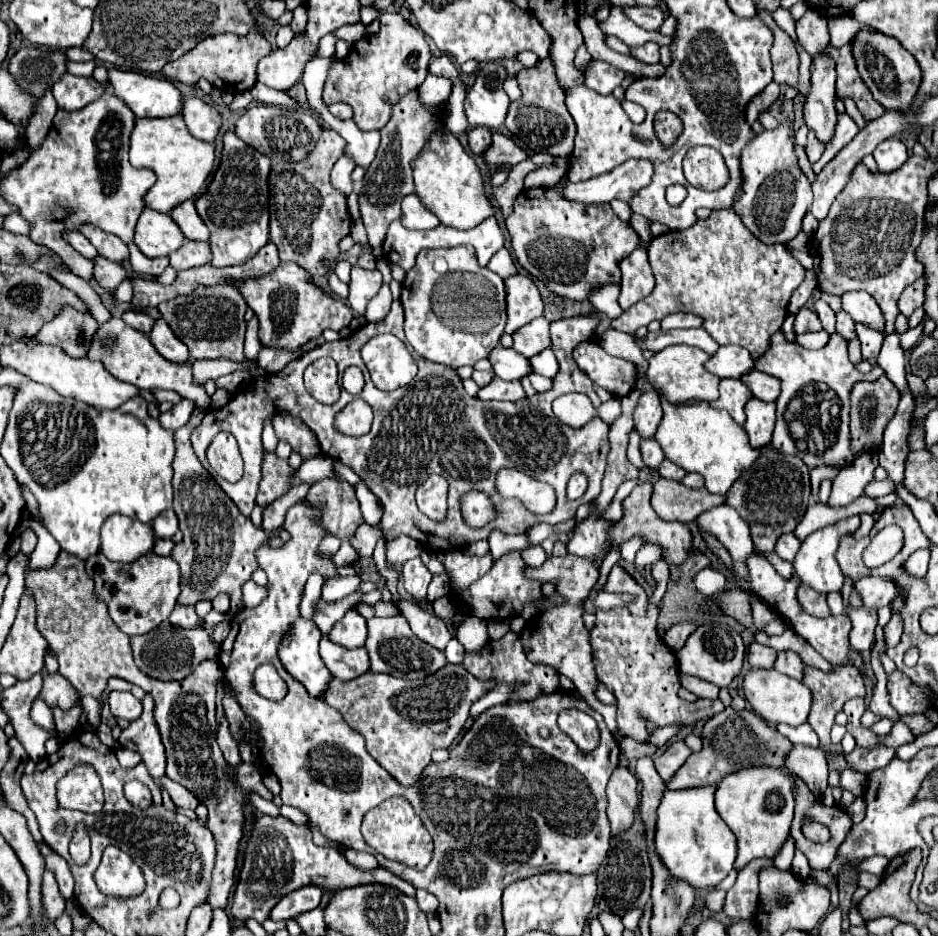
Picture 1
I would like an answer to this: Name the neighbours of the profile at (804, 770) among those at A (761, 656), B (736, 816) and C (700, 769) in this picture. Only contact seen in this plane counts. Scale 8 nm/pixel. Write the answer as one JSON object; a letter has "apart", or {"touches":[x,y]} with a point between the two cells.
{"A":"apart","B":{"touches":[790,772]},"C":{"touches":[786,756]}}

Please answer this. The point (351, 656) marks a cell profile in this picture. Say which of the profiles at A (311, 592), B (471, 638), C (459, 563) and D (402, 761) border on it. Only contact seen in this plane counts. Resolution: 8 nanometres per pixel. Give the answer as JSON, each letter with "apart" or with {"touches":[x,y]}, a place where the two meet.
{"A":"apart","B":"apart","C":"apart","D":{"touches":[350,679]}}

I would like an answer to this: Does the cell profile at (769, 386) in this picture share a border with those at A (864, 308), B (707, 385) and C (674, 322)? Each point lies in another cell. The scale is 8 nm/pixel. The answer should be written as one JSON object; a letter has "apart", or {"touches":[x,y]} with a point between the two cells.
{"A":"apart","B":"apart","C":"apart"}

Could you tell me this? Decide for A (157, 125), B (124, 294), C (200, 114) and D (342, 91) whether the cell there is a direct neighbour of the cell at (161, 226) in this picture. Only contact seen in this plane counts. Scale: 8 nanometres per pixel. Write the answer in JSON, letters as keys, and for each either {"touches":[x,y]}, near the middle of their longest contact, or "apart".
{"A":{"touches":[156,210]},"B":"apart","C":"apart","D":"apart"}

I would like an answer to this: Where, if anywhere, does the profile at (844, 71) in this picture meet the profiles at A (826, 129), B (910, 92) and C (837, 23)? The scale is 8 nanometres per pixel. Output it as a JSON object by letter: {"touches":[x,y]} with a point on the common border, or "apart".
{"A":{"touches":[835,72]},"B":{"touches":[864,81]},"C":{"touches":[839,46]}}

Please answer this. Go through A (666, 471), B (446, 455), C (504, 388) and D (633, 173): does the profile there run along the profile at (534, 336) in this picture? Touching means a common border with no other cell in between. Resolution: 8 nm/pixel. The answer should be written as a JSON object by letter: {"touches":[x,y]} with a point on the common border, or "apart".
{"A":"apart","B":{"touches":[550,334]},"C":"apart","D":"apart"}

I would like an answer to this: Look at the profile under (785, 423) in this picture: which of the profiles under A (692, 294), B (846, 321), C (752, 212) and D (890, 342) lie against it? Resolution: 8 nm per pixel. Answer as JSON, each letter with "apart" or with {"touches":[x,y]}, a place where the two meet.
{"A":{"touches":[769,345]},"B":{"touches":[842,336]},"C":"apart","D":{"touches":[882,368]}}

